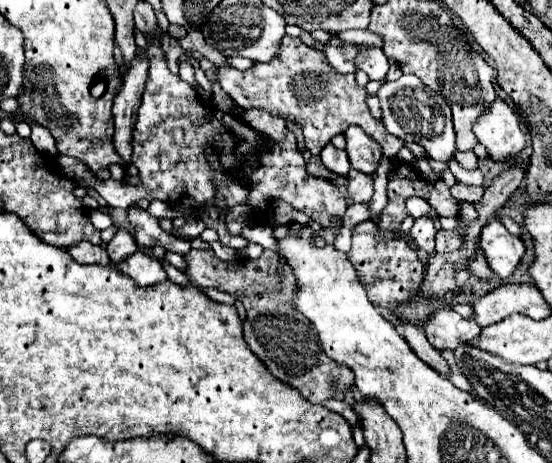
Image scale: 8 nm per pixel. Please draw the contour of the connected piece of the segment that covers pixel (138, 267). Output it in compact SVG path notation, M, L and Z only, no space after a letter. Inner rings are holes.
M137 250L131 256L127 256L125 260L115 264L123 274L131 276L139 286L153 286L157 282L167 280L167 274L161 266L161 262L157 258L153 258L151 254Z

